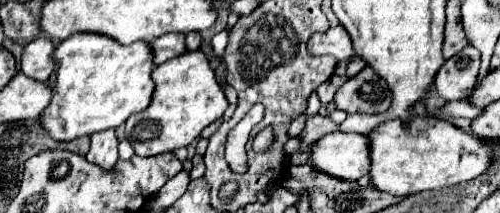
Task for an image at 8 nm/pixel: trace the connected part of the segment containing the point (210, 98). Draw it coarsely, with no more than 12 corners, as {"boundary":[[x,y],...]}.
{"boundary":[[205,53],[153,69],[125,121],[141,157],[187,147],[229,101]]}

